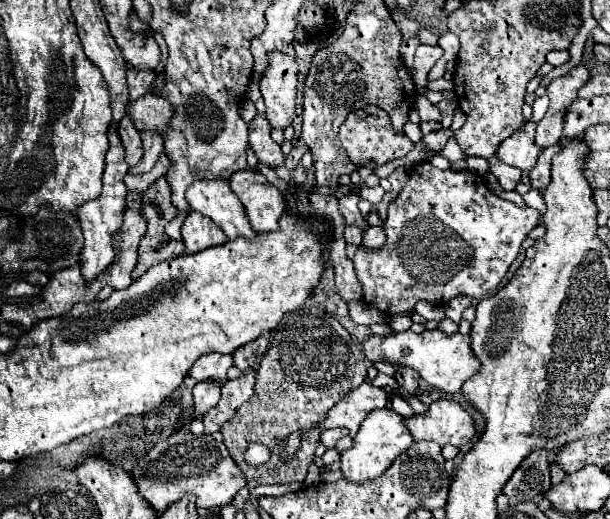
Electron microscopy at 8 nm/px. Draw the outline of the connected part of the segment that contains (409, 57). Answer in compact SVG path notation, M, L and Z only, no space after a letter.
M413 36L413 38L409 38L409 40L403 40L403 44L401 44L401 56L403 56L403 62L405 62L405 66L407 66L407 68L411 68L411 66L413 66L415 48L417 48L419 44L421 44L421 42L419 42L419 38L417 38L417 36Z

